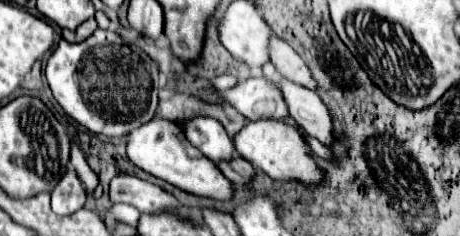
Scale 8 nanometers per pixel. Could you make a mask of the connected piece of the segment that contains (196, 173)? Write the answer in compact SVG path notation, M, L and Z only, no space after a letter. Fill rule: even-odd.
M156 115L150 122L142 124L140 128L132 130L126 142L126 154L132 164L142 168L144 172L162 178L170 182L172 186L178 186L186 192L206 196L212 200L230 200L232 198L232 184L226 180L226 176L214 166L212 160L208 160L198 148L194 148L186 136L182 134L178 122L170 122Z

